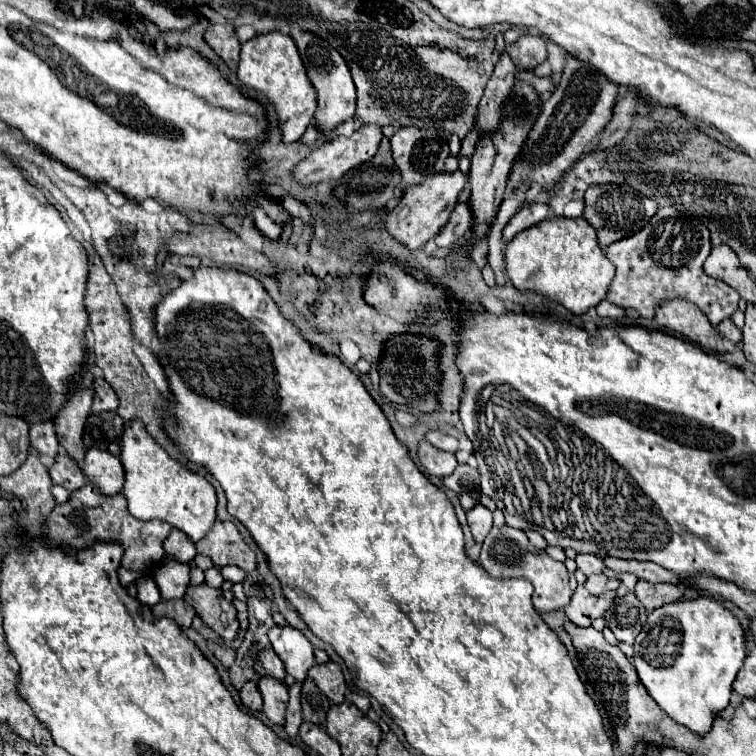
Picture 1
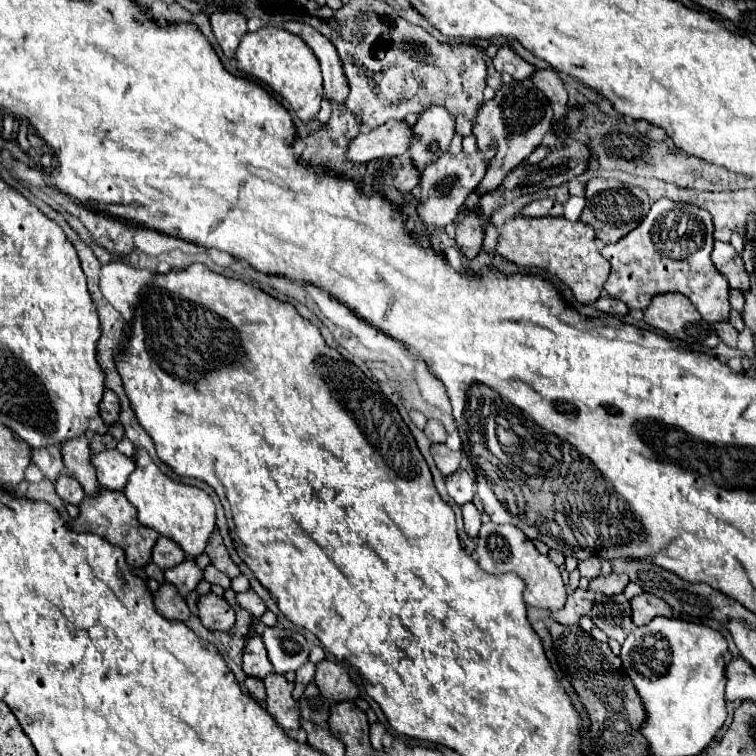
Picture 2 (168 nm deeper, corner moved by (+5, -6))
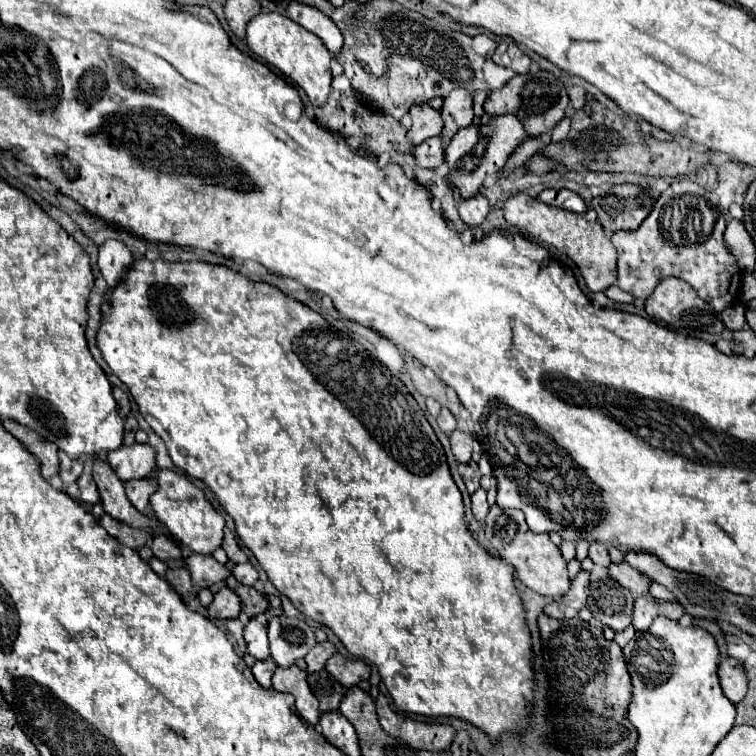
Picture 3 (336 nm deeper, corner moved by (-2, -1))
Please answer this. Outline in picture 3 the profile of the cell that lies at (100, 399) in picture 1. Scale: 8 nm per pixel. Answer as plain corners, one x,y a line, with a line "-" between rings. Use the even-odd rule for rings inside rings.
114,389
114,399
116,399
116,411
122,419
126,419
126,415
130,413
130,401
128,395
122,389

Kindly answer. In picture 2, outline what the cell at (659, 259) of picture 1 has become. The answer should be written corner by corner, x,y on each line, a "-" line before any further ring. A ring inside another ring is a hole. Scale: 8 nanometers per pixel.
657,200
647,218
629,236
601,250
611,264
611,274
605,282
605,292
629,308
645,310
653,296
665,292
685,294
707,324
729,320
729,286
711,262
713,224
709,212
683,202

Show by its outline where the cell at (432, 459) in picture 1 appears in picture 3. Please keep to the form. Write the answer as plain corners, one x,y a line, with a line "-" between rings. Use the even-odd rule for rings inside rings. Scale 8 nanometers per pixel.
454,431
450,435
450,443
452,443
452,453
454,453
456,461
468,463
470,455
472,455
472,437
464,431

